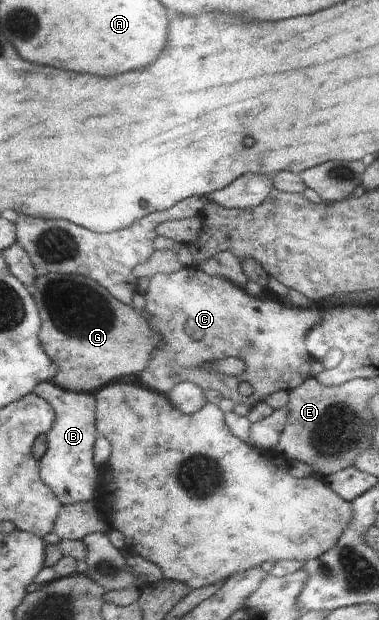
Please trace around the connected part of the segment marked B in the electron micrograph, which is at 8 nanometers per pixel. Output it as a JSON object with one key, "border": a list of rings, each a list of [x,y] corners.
{"border":[[[42,382],[34,388],[34,394],[47,400],[55,412],[52,428],[46,433],[47,449],[39,460],[39,475],[54,491],[62,505],[94,501],[100,471],[93,459],[93,448],[97,439],[95,426],[96,401],[94,394],[87,392],[64,392],[64,388]]]}

